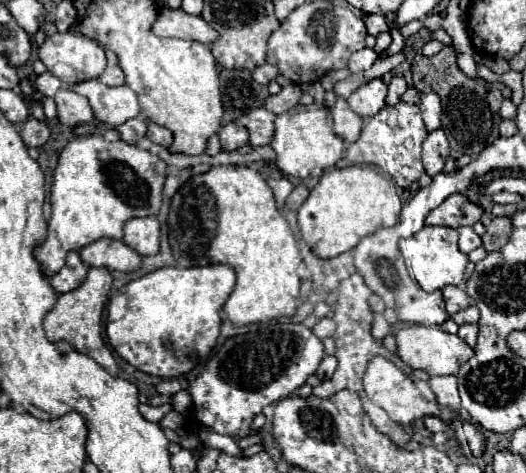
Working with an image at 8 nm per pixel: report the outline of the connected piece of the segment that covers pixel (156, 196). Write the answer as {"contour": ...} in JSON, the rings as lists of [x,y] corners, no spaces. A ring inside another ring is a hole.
{"contour":[[[102,135],[74,137],[62,149],[50,189],[52,217],[48,237],[34,247],[40,271],[50,277],[64,267],[70,251],[108,237],[122,239],[122,227],[128,219],[156,215],[162,205],[162,185],[166,181],[166,163],[150,151],[124,141],[106,141]]]}

